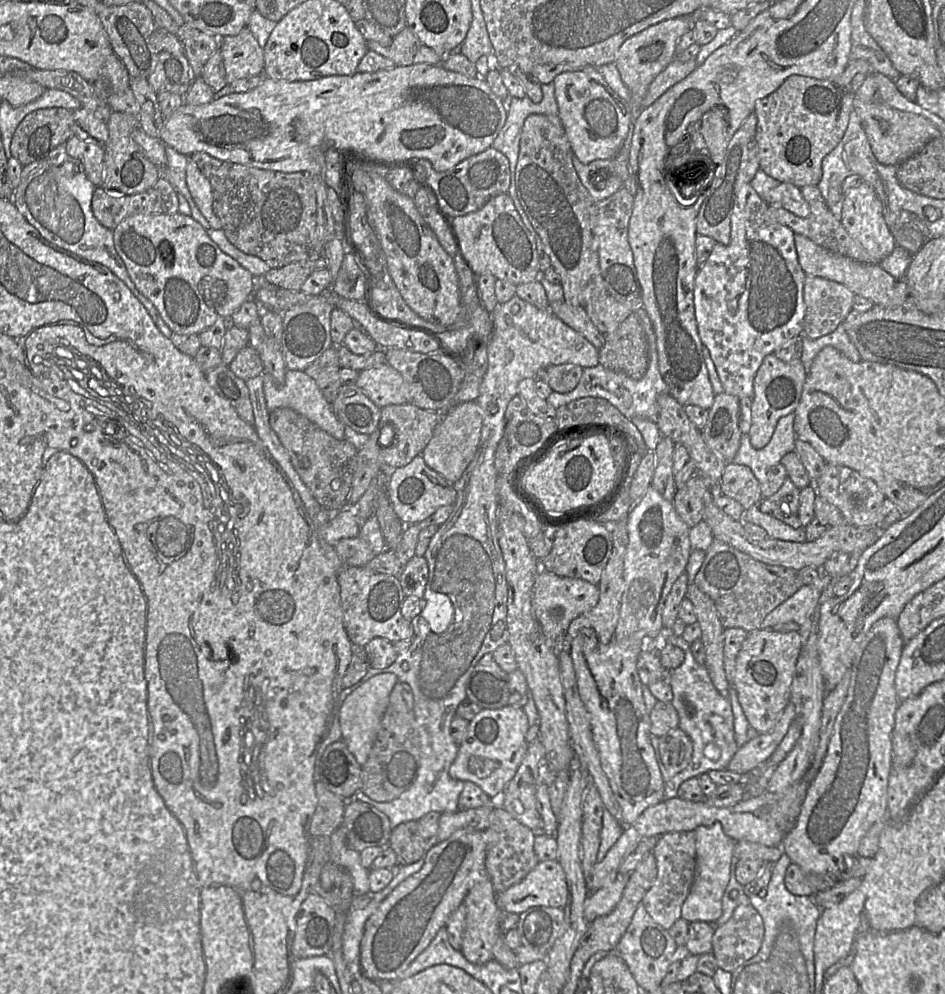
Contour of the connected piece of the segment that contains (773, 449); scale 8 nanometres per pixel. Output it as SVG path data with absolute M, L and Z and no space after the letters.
M794 413L781 417L770 442L761 449L751 445L748 434L742 434L740 448L732 462L749 467L759 482L764 483L769 470L795 449L794 418Z

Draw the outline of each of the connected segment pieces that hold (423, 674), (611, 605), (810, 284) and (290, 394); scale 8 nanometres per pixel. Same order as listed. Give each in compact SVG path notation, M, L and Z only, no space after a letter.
M487 363L479 387L479 395L475 400L483 415L479 444L467 468L460 478L452 483L457 494L451 515L445 523L438 527L423 555L429 567L428 583L423 596L426 605L420 615L411 620L414 630L411 645L398 654L392 665L386 668L369 667L366 675L359 682L341 690L339 694L338 703L341 705L345 698L362 683L382 673L395 674L399 682L408 684L412 690L414 697L413 710L418 725L422 751L417 780L406 792L389 802L372 800L361 790L351 798L351 800L359 800L370 804L386 814L392 828L403 822L419 821L429 812L453 813L460 809L458 800L465 782L452 778L449 773L459 747L459 744L455 743L451 736L450 725L452 720L457 717L458 706L467 699L465 685L476 664L484 655L493 653L499 646L507 644L509 639L506 623L509 587L506 579L505 562L499 546L498 494L496 490L498 473L494 466L494 456L504 433L505 410L509 401L517 395L520 381L516 383L516 389L513 390L514 382L509 382L510 374L497 372L496 376L494 375L493 366L489 375Z
M650 487L643 498L628 514L627 520L617 521L612 533L615 550L605 566L599 580L599 601L586 613L576 617L561 638L559 651L569 650L574 637L583 636L583 654L592 653L596 648L621 639L656 638L661 629L662 613L667 596L674 582L685 571L689 557L693 551L689 539L690 526L677 514L671 501L664 499L660 493Z
M806 275L804 335L818 339L835 331L853 310L855 294L835 281Z
M288 369L283 385L276 384L273 377L266 371L263 372L262 376L264 396L269 413L277 408L290 408L305 416L334 438L338 440L345 439L345 425L337 418L332 409L332 404L325 399L315 380L304 371Z

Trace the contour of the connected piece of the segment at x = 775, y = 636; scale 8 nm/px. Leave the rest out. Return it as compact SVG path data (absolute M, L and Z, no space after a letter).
M762 628L749 632L742 643L736 659L733 687L737 692L739 703L750 726L758 734L764 734L772 730L783 710L791 701L791 686L802 647L803 638L799 631L779 632Z

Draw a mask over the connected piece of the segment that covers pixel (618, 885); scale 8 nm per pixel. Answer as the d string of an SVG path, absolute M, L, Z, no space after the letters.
M620 875L608 887L591 890L584 903L584 916L588 923L610 913L619 903L629 875Z

